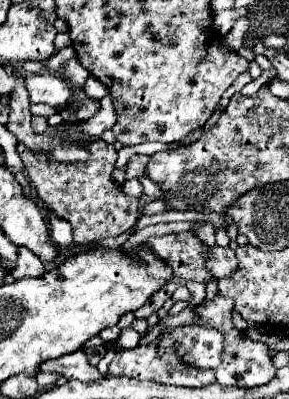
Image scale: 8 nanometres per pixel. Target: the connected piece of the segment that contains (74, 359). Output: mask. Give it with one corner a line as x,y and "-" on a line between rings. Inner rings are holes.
76,351
76,353
64,355
64,357
58,357
58,359
50,359
44,365
40,365
40,371
58,371
68,379
78,379
84,383
92,383
92,381
100,381
100,379
110,377
110,373
102,377
98,367
84,361
84,351
-
84,373
88,373
88,375
84,377

